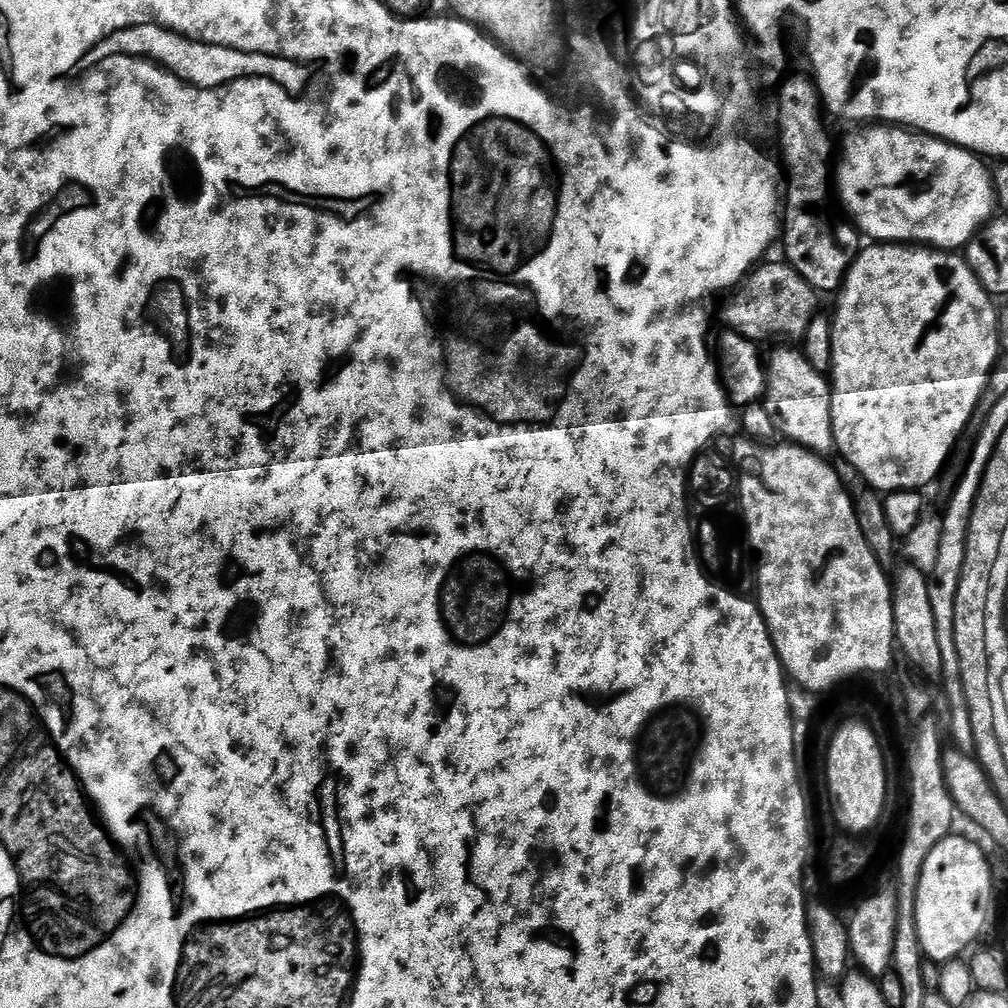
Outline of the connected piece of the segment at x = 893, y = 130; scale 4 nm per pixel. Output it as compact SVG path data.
M868 126L863 130L856 130L852 137L844 144L838 152L838 159L834 164L834 192L840 195L840 200L844 203L844 208L849 212L851 223L869 241L872 242L915 242L920 246L931 246L936 250L960 250L968 245L974 236L980 233L981 228L985 227L993 219L997 211L998 201L994 187L994 176L991 171L984 169L985 161L975 152L970 152L966 148L960 148L957 144L950 144L946 140L937 140L935 136L921 134L915 130L909 130L903 126Z

